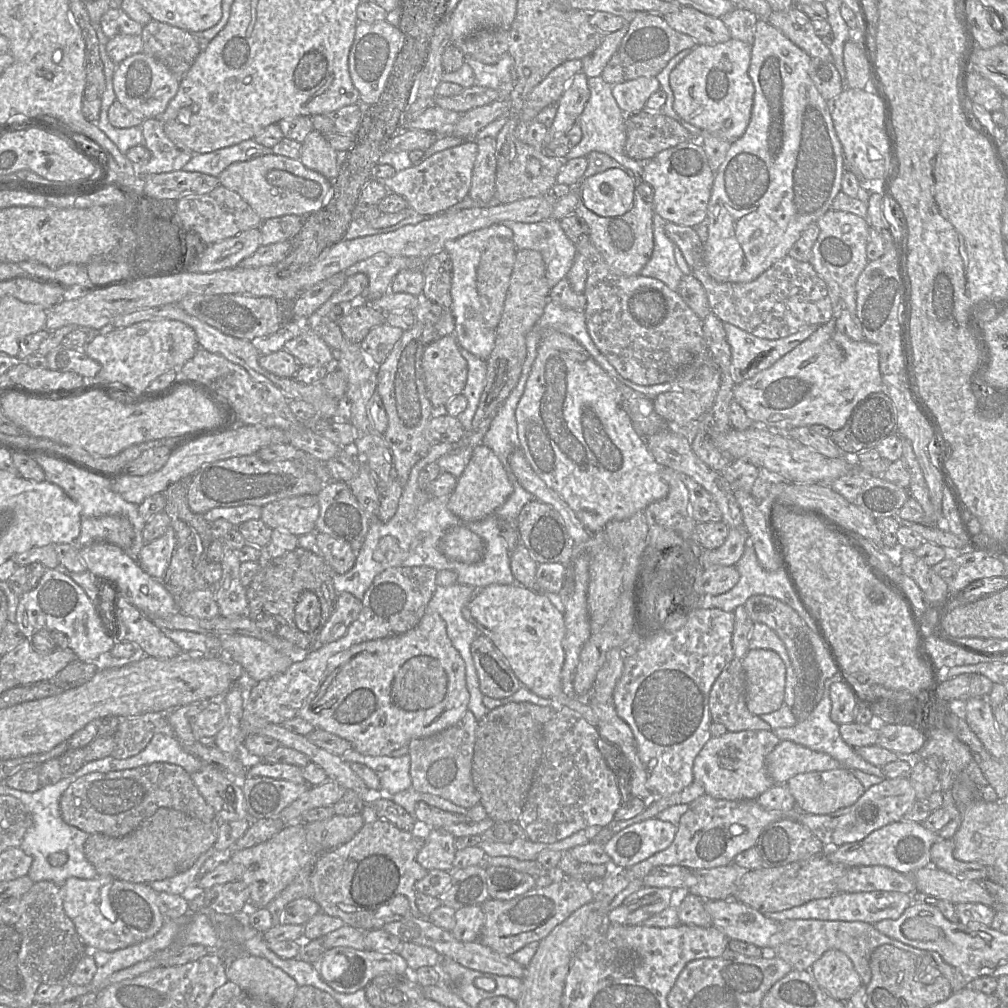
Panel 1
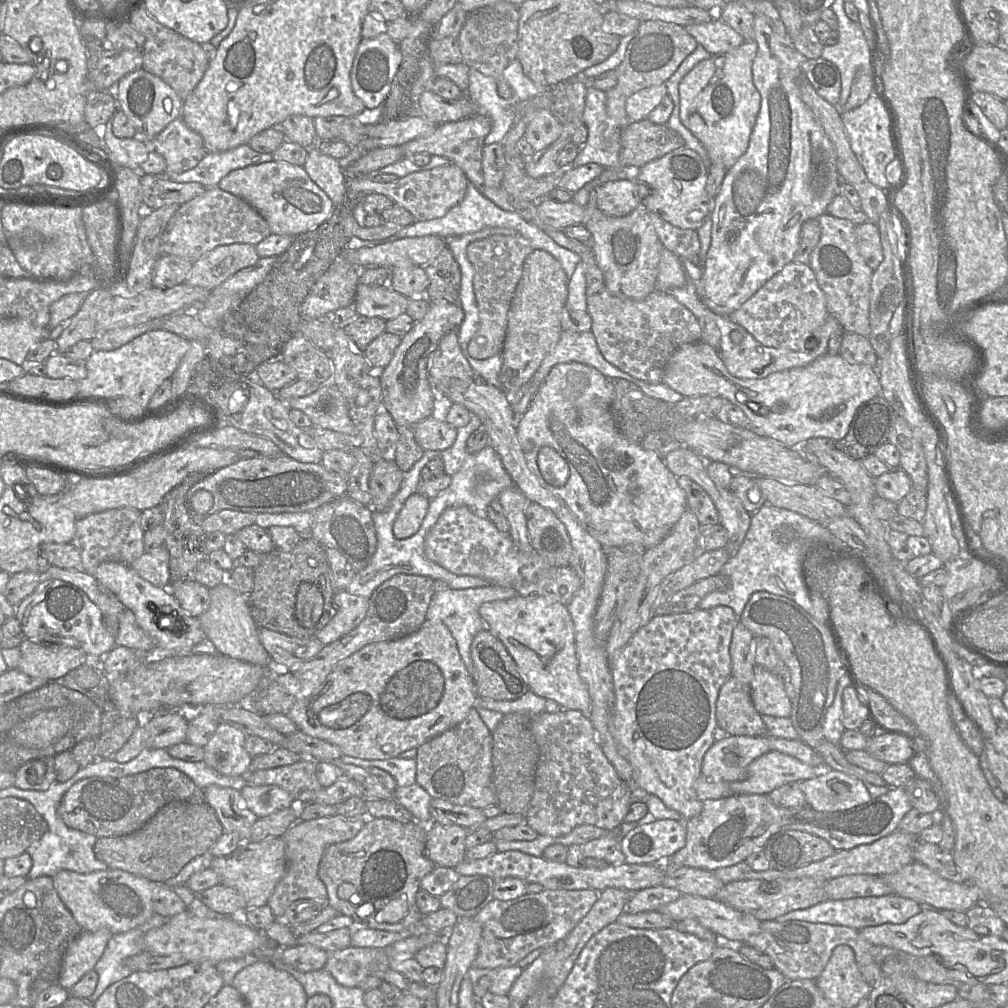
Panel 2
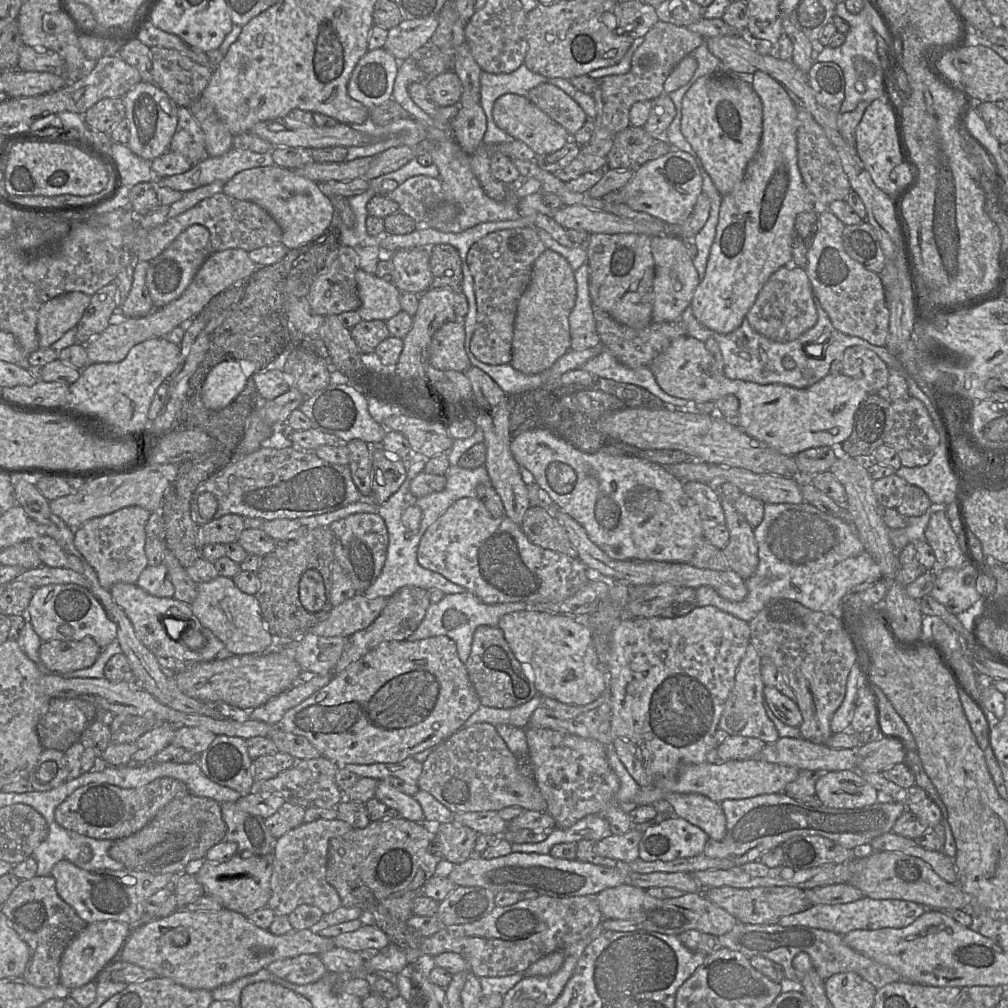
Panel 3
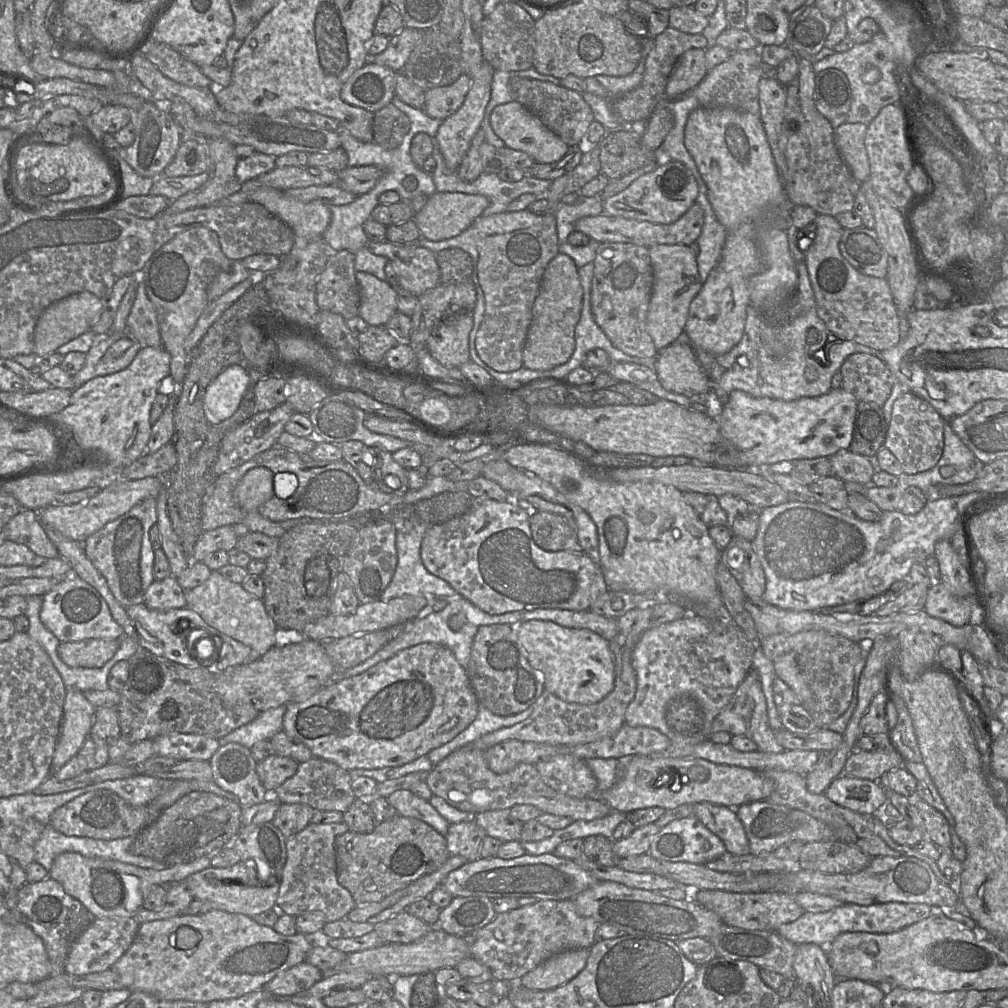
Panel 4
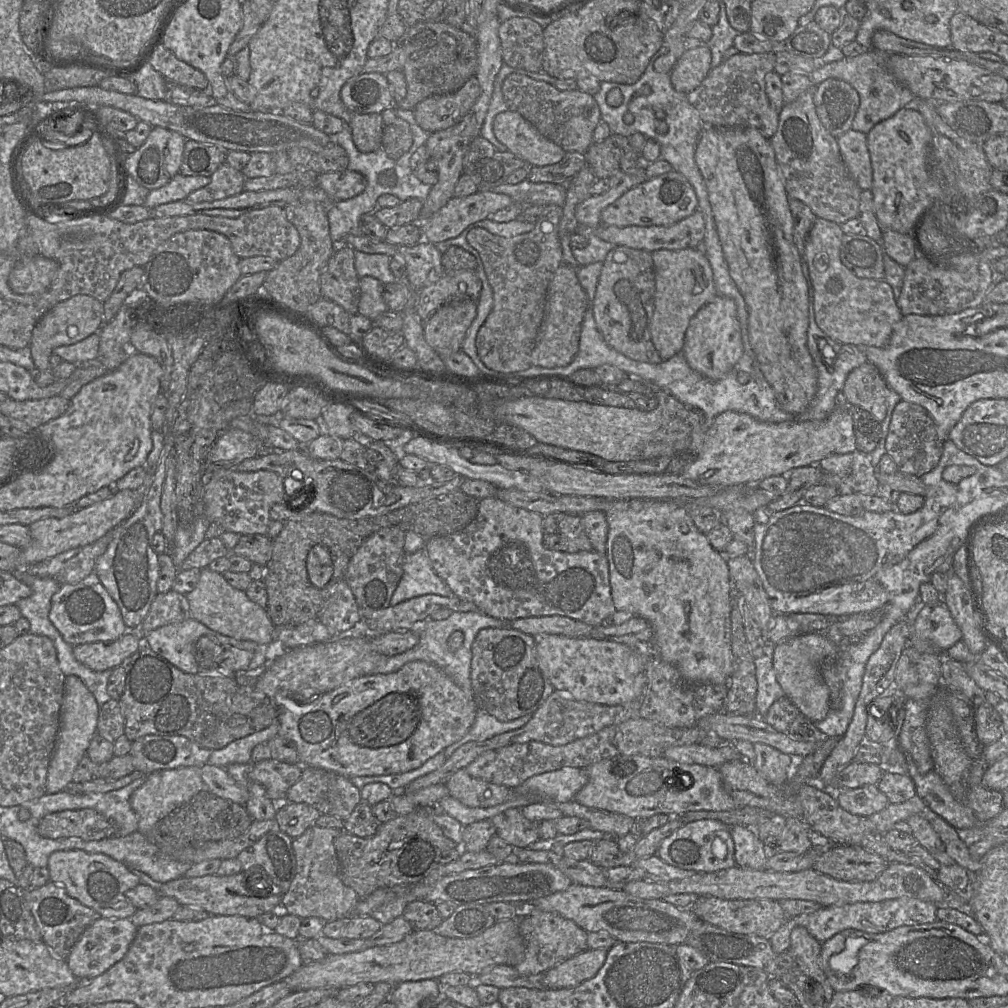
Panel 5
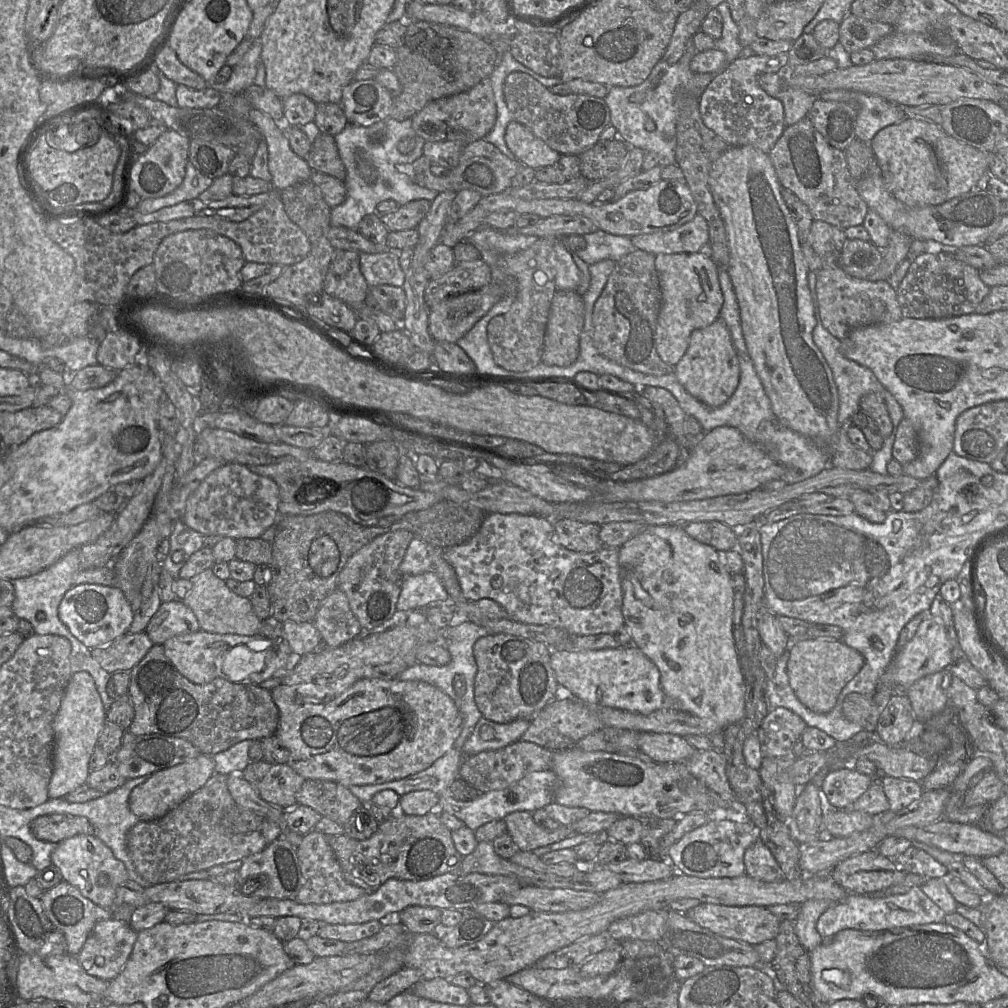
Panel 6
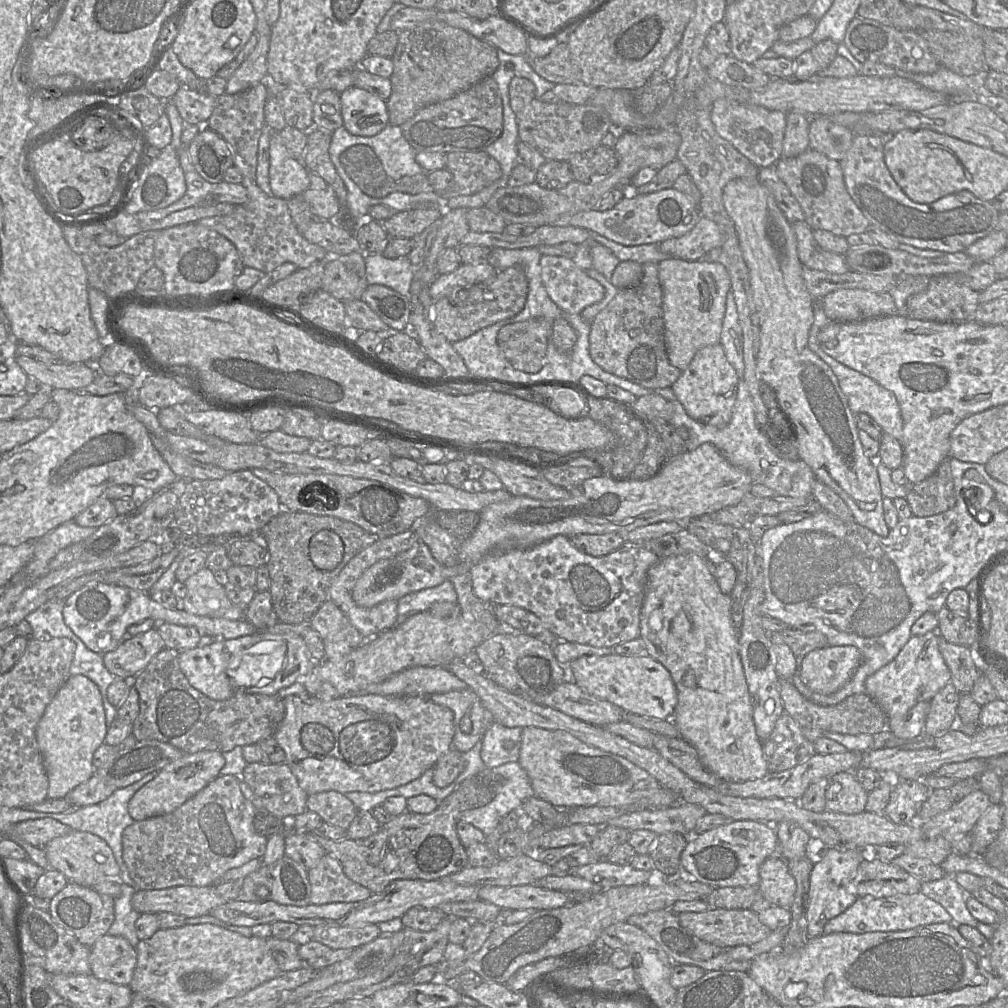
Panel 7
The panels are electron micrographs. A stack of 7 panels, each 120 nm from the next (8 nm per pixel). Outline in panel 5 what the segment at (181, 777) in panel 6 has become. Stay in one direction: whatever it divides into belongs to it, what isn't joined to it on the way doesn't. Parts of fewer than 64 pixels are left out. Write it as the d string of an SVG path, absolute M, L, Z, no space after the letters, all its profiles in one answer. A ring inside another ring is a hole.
M188 766L155 771L131 796L131 807L138 816L138 830L149 832L161 819L192 800L204 790L200 767Z

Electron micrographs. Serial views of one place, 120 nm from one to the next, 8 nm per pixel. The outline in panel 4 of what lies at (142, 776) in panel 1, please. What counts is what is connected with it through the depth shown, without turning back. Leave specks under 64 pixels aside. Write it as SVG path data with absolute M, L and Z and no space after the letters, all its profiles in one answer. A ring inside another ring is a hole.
M94 790L82 794L56 809L51 826L66 836L113 840L137 835L150 823L149 807L133 806L109 790Z

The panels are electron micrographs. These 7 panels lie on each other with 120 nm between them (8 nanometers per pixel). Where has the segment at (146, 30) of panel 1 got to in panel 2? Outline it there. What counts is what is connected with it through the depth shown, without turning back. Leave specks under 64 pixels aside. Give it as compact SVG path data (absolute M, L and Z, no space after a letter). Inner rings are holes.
M175 32L171 39L146 39L143 50L142 68L162 79L184 102L202 80L209 61L201 44Z

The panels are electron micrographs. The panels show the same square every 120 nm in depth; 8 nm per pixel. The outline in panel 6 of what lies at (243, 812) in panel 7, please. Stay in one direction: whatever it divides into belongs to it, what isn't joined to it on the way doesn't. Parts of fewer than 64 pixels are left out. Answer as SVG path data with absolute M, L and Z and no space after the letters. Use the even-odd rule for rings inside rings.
M214 773L201 789L165 816L151 821L139 821L129 830L128 853L139 875L152 885L173 882L185 874L243 860L266 847L268 843L261 831L233 834L222 825L223 815L235 805L227 786L227 776Z

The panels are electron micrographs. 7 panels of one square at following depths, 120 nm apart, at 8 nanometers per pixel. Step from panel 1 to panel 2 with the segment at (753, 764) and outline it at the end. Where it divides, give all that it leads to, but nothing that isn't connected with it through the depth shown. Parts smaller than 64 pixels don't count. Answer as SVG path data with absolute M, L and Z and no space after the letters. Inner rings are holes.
M730 735L714 744L705 753L701 775L712 778L714 781L734 782L746 776L747 768L752 761L770 751L770 735L765 736L742 736Z

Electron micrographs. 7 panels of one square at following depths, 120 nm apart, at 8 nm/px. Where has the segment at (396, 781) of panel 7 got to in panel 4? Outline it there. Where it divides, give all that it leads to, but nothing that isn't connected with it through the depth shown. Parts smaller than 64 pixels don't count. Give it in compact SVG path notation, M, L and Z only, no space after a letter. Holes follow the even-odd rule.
M422 643L405 648L391 658L377 663L358 675L342 679L336 683L328 683L303 702L291 702L286 705L287 710L283 717L282 731L289 737L304 743L314 757L333 762L345 770L352 770L397 767L412 762L423 755L427 756L431 750L448 743L465 730L476 718L480 704L472 689L467 669L460 665L454 653L442 645Z

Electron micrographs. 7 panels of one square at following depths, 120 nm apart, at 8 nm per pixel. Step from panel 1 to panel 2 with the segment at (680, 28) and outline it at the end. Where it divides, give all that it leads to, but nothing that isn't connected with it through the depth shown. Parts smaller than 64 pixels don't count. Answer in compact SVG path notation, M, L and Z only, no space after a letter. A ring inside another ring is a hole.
M719 18L702 24L688 25L685 30L711 55L730 52L741 46L744 38Z

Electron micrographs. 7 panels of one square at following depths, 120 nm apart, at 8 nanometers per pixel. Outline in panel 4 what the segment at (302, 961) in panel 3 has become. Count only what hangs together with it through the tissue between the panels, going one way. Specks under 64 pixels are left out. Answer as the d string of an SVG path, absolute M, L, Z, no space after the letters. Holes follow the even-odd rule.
M306 960L278 973L264 988L274 997L296 995L314 985L322 978L323 972Z

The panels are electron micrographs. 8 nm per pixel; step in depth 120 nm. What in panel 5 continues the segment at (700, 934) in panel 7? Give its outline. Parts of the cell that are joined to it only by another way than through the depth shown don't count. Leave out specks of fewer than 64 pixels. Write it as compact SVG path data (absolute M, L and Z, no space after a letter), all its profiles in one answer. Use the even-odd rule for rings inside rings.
M713 896L696 897L690 909L698 919L721 929L769 939L787 920L780 902L770 899L726 900Z

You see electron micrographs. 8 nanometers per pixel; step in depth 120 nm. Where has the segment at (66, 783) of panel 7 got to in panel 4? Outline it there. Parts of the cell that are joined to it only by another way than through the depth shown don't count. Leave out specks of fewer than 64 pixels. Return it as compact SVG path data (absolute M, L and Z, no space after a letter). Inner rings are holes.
M67 688L51 774L60 770L89 737L96 708L76 688Z

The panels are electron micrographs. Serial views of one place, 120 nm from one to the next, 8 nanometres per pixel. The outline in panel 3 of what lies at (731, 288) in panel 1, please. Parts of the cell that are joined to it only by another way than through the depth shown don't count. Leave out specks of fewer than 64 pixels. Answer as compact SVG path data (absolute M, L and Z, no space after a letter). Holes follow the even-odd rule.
M792 264L775 271L765 282L745 318L759 334L777 342L797 339L817 322L814 293L806 270Z

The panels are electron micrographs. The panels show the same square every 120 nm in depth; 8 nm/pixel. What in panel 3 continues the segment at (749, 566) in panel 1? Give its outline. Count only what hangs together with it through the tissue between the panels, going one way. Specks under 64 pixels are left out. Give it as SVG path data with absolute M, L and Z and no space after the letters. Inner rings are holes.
M765 504L761 523L754 528L758 566L747 580L747 596L741 602L721 597L712 587L696 589L698 607L714 606L750 622L771 599L784 598L826 614L836 614L845 597L863 583L881 579L881 570L860 541L854 524L828 515L815 506L800 504Z

